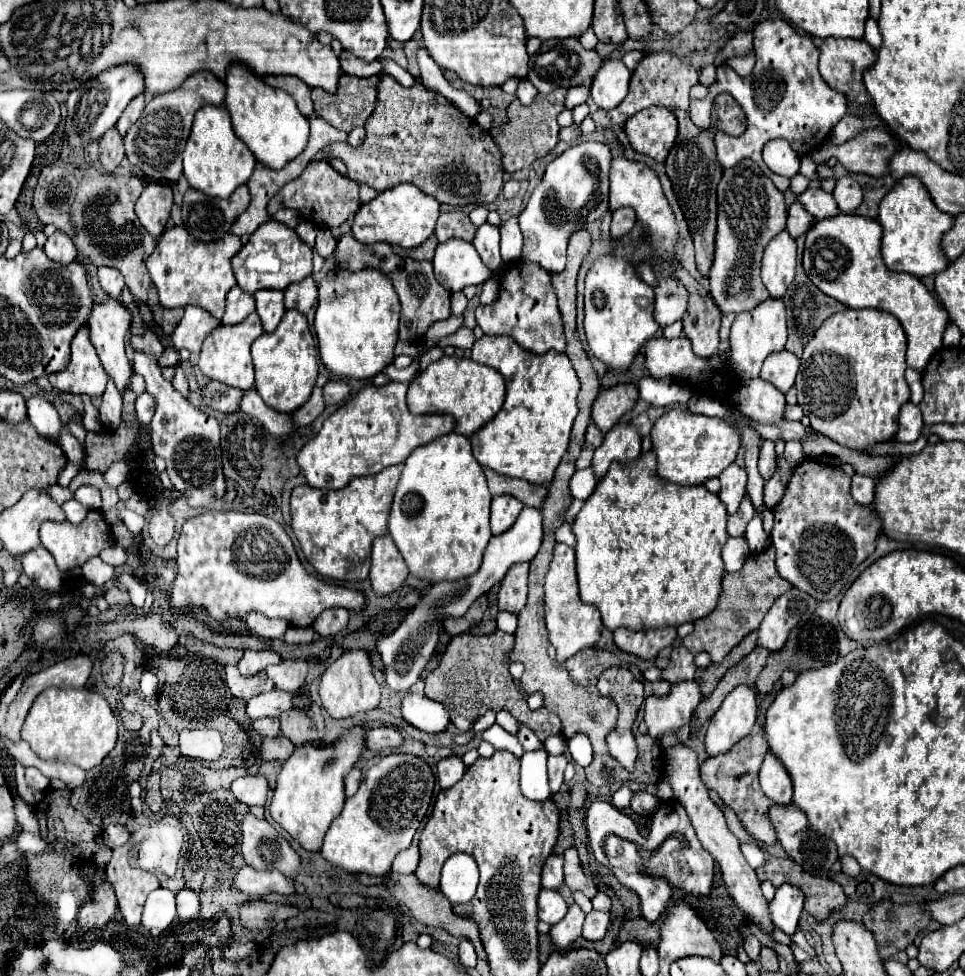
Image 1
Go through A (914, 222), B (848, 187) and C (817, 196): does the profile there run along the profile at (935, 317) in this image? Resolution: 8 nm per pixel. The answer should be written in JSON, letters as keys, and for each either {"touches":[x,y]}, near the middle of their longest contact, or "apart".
{"A":{"touches":[882,257]},"B":{"touches":[846,213]},"C":{"touches":[827,218]}}

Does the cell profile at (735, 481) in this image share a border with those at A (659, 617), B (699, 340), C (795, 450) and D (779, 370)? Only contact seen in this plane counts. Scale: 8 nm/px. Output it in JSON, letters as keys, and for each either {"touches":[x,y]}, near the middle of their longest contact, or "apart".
{"A":{"touches":[723,503]},"B":"apart","C":"apart","D":"apart"}

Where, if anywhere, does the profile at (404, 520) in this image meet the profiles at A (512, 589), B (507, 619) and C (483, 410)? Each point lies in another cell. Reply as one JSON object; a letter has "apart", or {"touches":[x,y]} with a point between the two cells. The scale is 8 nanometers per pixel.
{"A":"apart","B":"apart","C":{"touches":[461,434]}}

